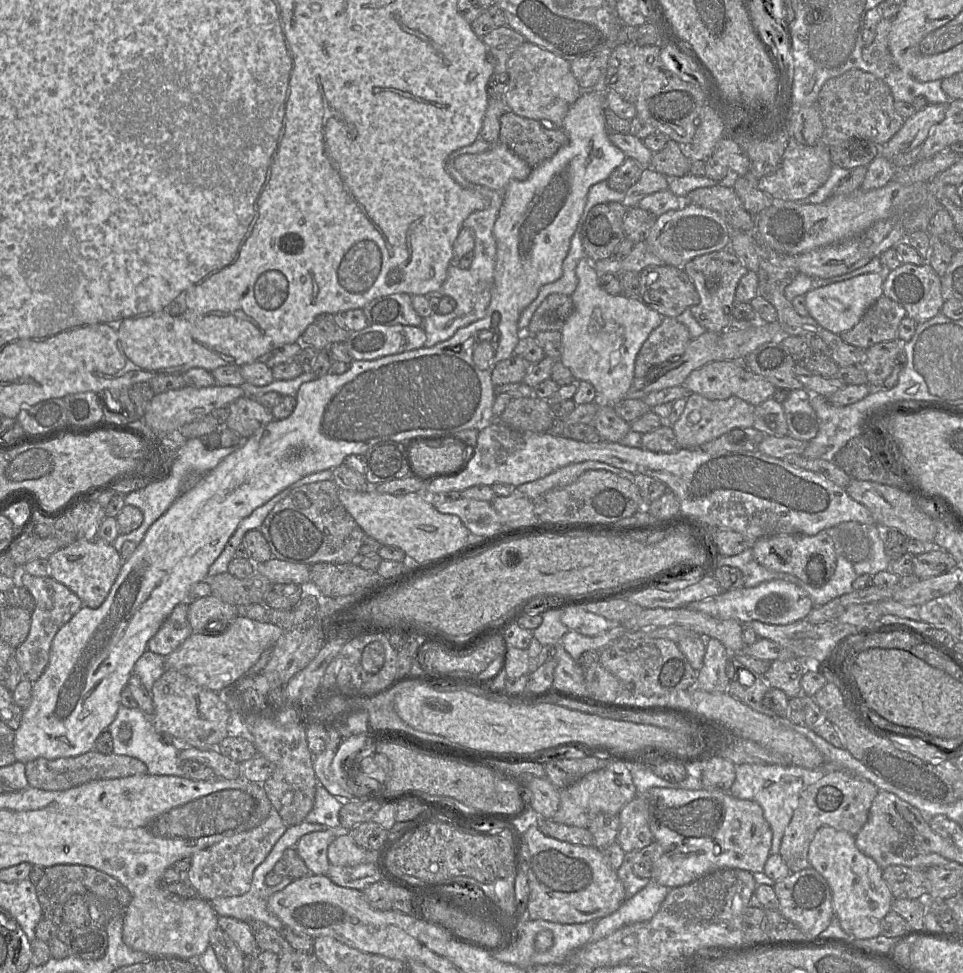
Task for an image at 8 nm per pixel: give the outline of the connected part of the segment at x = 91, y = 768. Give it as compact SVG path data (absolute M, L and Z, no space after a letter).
M91 750L75 757L57 758L54 760L37 758L26 763L26 777L29 786L46 791L63 791L90 781L146 774L148 774L146 765L137 758L113 753L104 755L96 750Z

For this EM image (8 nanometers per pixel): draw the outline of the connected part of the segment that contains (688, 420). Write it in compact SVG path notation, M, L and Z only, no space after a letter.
M690 393L680 418L671 425L680 448L697 449L735 428L749 428L754 424L755 406L736 395L727 399L710 400L700 394Z

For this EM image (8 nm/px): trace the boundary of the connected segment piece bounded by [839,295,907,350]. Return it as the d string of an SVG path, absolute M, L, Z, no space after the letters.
M882 295L853 328L839 335L844 342L866 350L879 342L898 340L898 327L906 316L902 305Z

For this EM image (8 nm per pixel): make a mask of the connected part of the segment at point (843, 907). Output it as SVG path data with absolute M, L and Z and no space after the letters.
M820 827L810 843L808 860L829 885L834 915L842 929L857 939L881 935L881 921L891 911L893 895L883 879L883 869L857 848L855 836L833 827Z

